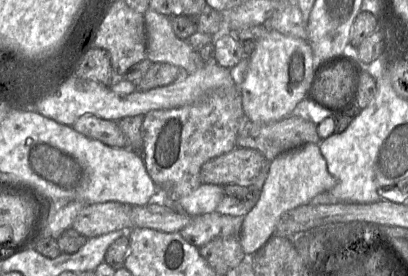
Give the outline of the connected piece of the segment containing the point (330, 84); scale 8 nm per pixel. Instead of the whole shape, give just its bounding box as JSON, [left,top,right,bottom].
[312,61,355,107]

